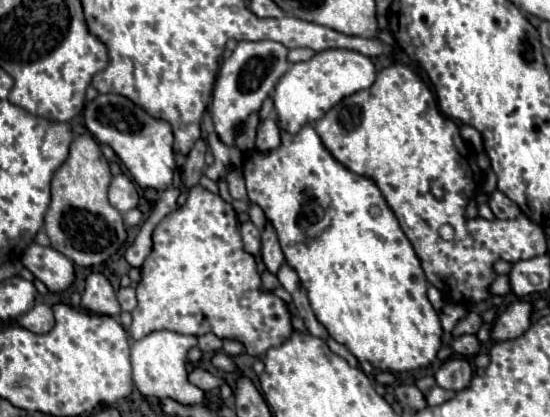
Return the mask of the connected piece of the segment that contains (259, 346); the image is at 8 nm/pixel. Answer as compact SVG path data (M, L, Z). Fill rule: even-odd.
M202 185L192 187L186 203L168 213L156 225L152 243L152 251L142 265L142 279L136 287L138 307L132 311L130 325L130 335L134 339L146 337L148 333L160 329L196 337L214 333L220 339L236 339L244 343L248 355L262 355L266 353L266 349L282 345L288 339L288 335L292 333L288 307L274 293L262 291L256 261L250 253L244 253L236 213L232 205L226 203L220 195L210 193Z

